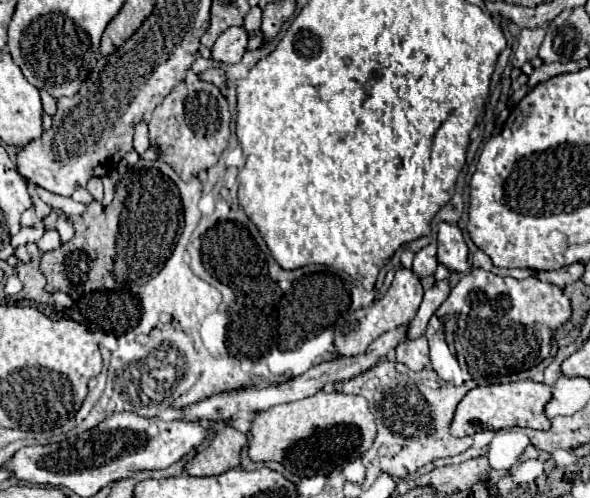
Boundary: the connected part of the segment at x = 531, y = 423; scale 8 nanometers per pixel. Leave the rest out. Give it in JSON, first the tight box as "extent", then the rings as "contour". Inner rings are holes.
{"extent":[450,380,552,436],"contour":[[[532,380],[476,386],[460,400],[456,414],[452,418],[450,434],[452,436],[470,436],[470,434],[476,434],[478,430],[486,430],[486,428],[500,430],[500,428],[512,428],[512,426],[548,430],[550,420],[544,414],[544,406],[550,398],[552,398],[550,386],[532,382]]]}

